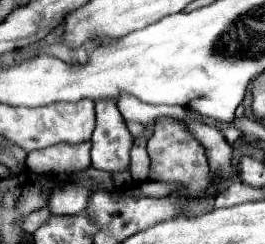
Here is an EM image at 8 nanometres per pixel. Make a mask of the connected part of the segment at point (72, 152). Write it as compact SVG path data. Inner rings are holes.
M91 142L79 143L79 145L67 145L57 143L45 149L35 149L27 153L25 165L27 169L35 173L77 173L87 169L91 164L90 159Z

